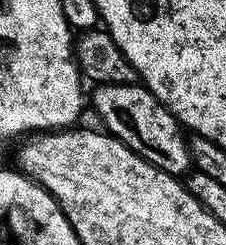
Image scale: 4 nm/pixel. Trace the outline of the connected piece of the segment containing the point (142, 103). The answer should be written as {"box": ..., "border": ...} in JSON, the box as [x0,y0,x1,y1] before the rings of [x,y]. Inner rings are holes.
{"box":[90,84,193,176],"border":[[[110,84],[96,86],[93,91],[90,94],[91,109],[93,106],[97,116],[104,118],[103,129],[126,144],[126,148],[138,152],[142,160],[150,160],[150,164],[162,168],[162,172],[167,174],[184,176],[193,169],[185,127],[143,84]]]}

